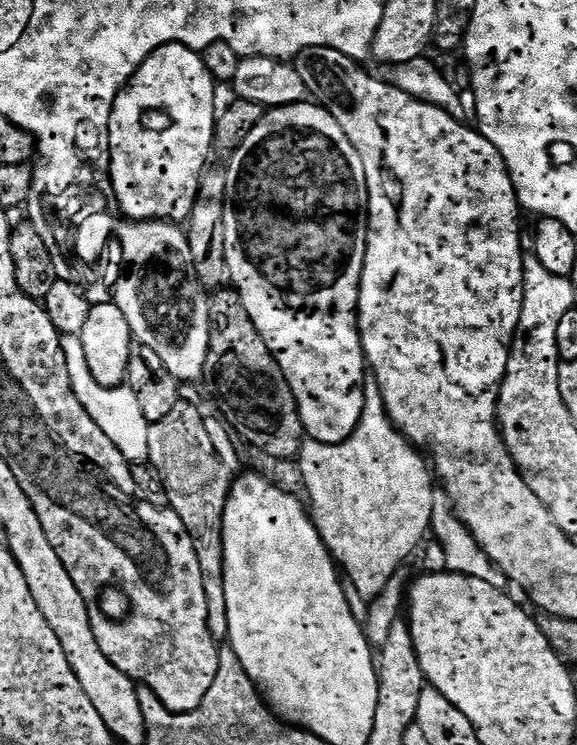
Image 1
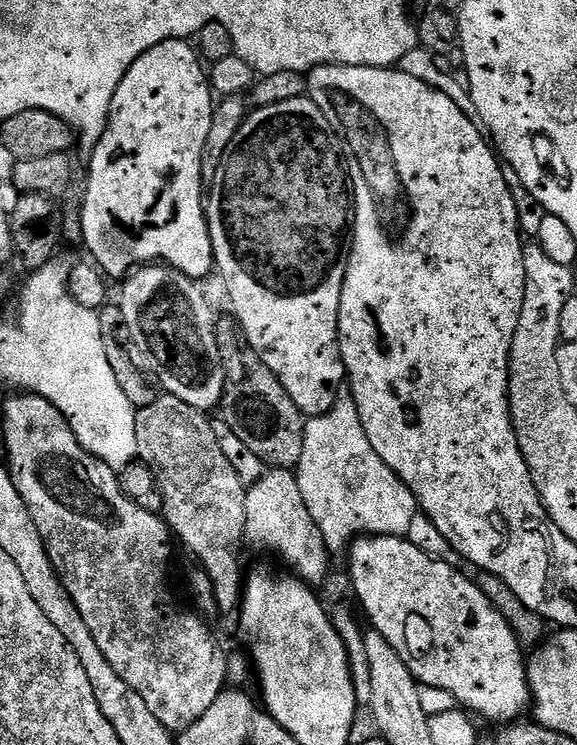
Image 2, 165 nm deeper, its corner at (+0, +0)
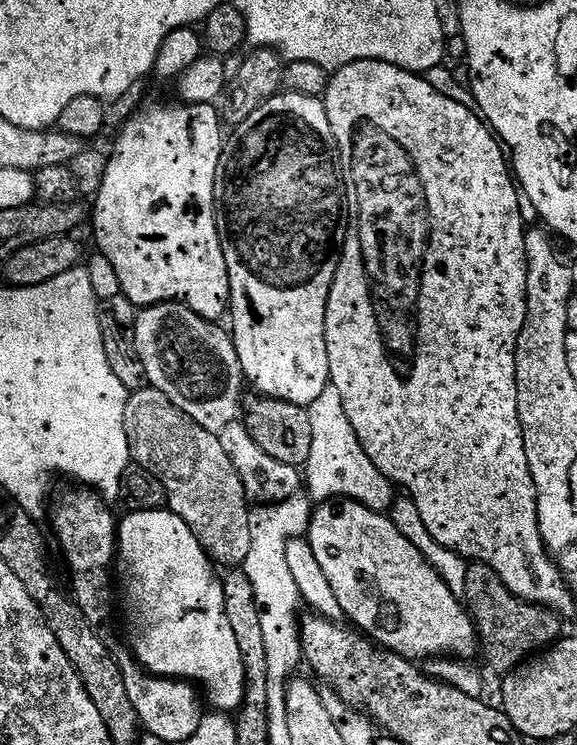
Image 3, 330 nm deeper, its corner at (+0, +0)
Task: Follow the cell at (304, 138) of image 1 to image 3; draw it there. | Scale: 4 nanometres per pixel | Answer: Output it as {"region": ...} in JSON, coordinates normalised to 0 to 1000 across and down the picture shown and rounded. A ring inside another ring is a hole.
{"region":[[[494,122],[490,126],[470,129],[459,140],[447,142],[426,164],[419,164],[407,173],[409,177],[393,184],[388,205],[378,223],[378,234],[371,244],[371,277],[374,278],[374,302],[378,319],[385,325],[385,341],[392,346],[392,362],[399,373],[399,430],[402,440],[399,450],[409,460],[412,486],[423,498],[423,509],[437,515],[445,528],[466,532],[489,540],[515,542],[520,548],[532,548],[565,523],[574,511],[572,481],[565,475],[565,411],[572,400],[575,380],[589,356],[589,341],[596,336],[596,325],[603,321],[600,305],[600,263],[593,256],[593,227],[586,213],[586,200],[579,174],[572,174],[572,158],[562,146],[560,133],[546,129],[525,129],[515,123]]]}

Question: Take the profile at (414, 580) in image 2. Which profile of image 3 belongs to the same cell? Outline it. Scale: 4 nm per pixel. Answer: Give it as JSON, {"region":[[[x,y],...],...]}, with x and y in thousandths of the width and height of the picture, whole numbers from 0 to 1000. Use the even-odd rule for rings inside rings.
{"region":[[[572,671],[556,675],[553,681],[541,689],[541,699],[530,715],[534,732],[544,738],[544,749],[551,749],[551,760],[558,760],[565,776],[572,780],[572,788],[579,792],[579,799],[586,803],[586,813],[593,813],[598,828],[607,834],[629,852],[643,856],[657,868],[669,870],[676,875],[686,875],[693,881],[702,881],[705,886],[716,889],[735,889],[744,883],[818,883],[811,881],[827,879],[828,855],[825,851],[825,838],[818,828],[811,824],[811,817],[801,809],[799,801],[789,797],[773,787],[769,777],[759,770],[759,765],[752,765],[747,754],[731,744],[731,738],[724,738],[724,733],[718,733],[718,728],[711,728],[711,722],[704,722],[704,717],[697,717],[690,711],[690,706],[683,706],[683,701],[662,687],[650,687],[634,679],[627,679],[617,671]]]}

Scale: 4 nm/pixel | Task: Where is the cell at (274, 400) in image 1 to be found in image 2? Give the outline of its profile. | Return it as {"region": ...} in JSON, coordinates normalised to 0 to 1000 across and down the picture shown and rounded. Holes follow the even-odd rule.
{"region":[[[390,421],[376,428],[374,458],[388,493],[388,532],[380,546],[385,562],[459,626],[511,630],[523,615],[530,561],[510,545],[510,534],[496,529],[475,497],[447,481],[407,424]]]}

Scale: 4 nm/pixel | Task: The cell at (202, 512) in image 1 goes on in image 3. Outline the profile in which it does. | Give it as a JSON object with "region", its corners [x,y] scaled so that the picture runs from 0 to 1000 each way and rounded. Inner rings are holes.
{"region":[[[262,518],[246,519],[224,530],[218,540],[215,576],[218,593],[225,599],[229,621],[260,631],[260,636],[267,636],[267,642],[274,642],[281,652],[288,652],[289,681],[308,695],[315,695],[322,706],[329,706],[336,722],[343,722],[343,728],[362,748],[376,758],[423,758],[426,744],[433,744],[433,672],[421,655],[419,642],[406,628],[406,620],[385,604],[376,581],[343,572],[343,566],[315,556],[315,550],[308,550],[308,545],[302,545],[302,540],[288,534],[288,529]]]}

